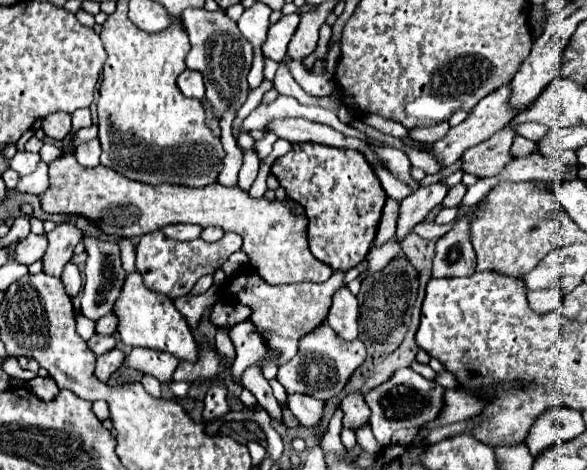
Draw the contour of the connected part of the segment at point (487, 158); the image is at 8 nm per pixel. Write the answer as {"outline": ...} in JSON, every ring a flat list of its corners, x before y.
{"outline":[[505,127,499,133,495,133,491,139,483,141,481,145,475,145,467,149,461,155,461,171,471,173,477,179,487,179,499,175,505,165,513,159,511,145,513,145,515,129]]}

